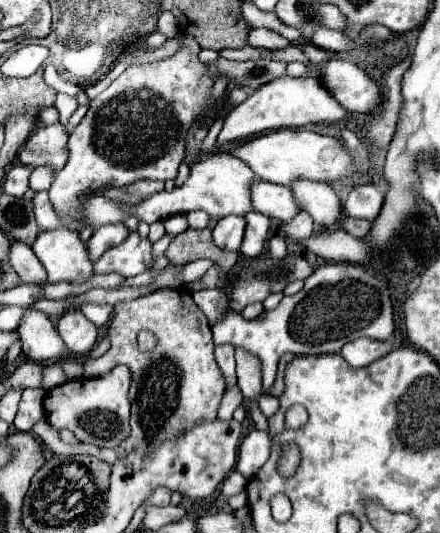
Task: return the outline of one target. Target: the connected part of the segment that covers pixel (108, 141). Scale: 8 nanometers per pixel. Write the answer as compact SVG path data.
M189 34L175 36L181 42L181 50L161 62L129 66L111 86L101 92L95 100L91 100L89 110L81 124L69 136L69 160L63 170L57 172L51 188L49 200L63 220L83 220L81 198L87 194L101 194L105 188L121 188L133 184L137 180L175 180L177 170L185 158L185 142L191 126L199 118L213 118L221 100L213 100L211 90L215 84L209 68L197 58L199 44Z

